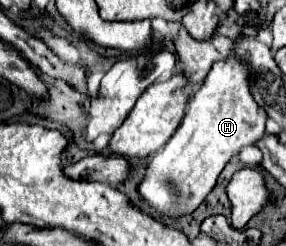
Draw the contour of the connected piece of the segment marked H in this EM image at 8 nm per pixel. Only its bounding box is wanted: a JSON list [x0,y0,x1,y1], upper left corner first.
[138,56,266,220]

